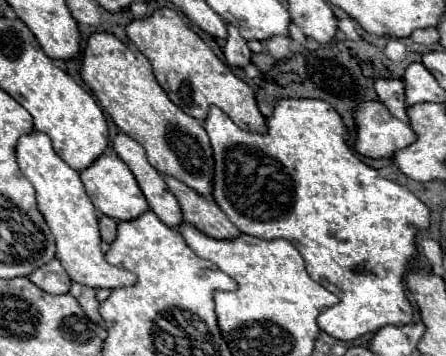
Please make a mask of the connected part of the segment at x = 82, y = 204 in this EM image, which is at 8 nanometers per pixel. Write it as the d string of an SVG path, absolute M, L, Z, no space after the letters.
M31 131L23 135L17 143L17 163L23 175L33 183L37 193L37 205L43 213L51 233L55 235L57 243L57 259L61 261L63 269L71 277L71 281L87 285L87 287L131 287L135 283L135 275L127 269L113 267L105 261L101 251L101 237L99 237L99 217L91 199L85 193L85 187L79 179L79 173L71 169L51 147L51 139L45 133Z

